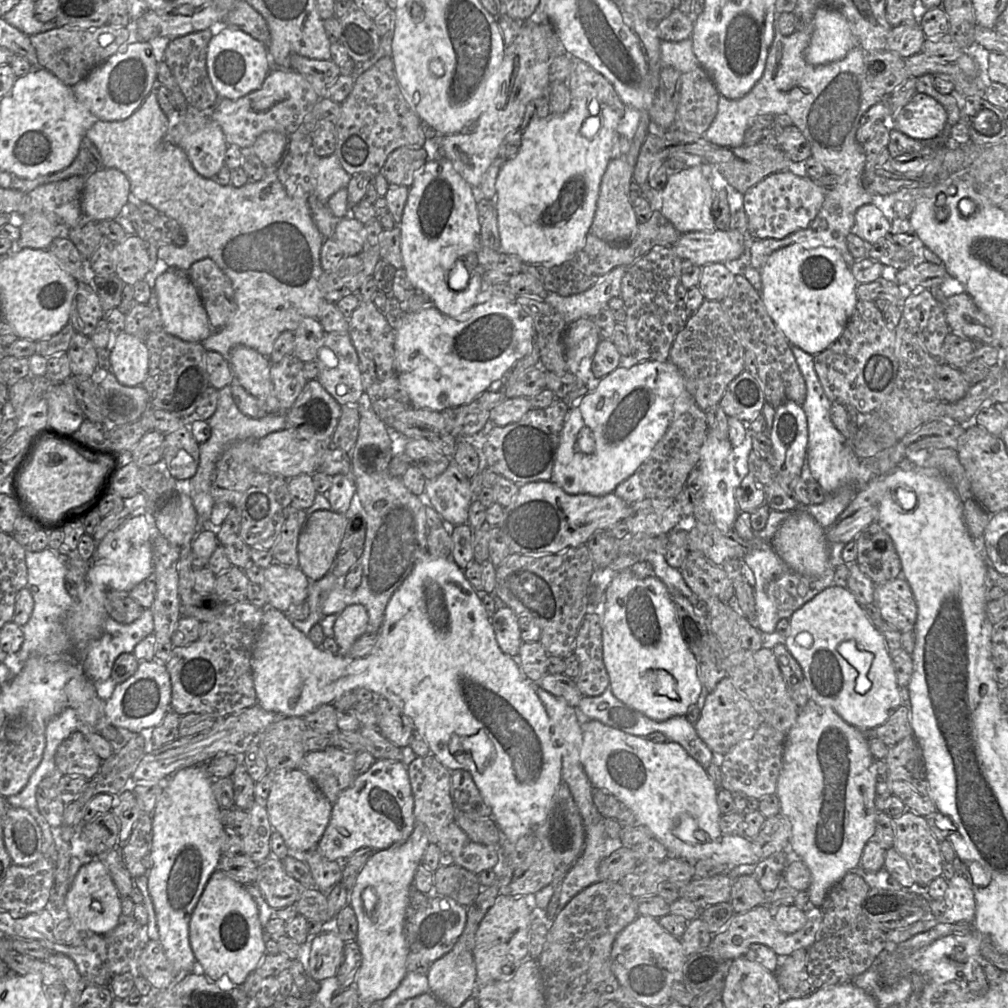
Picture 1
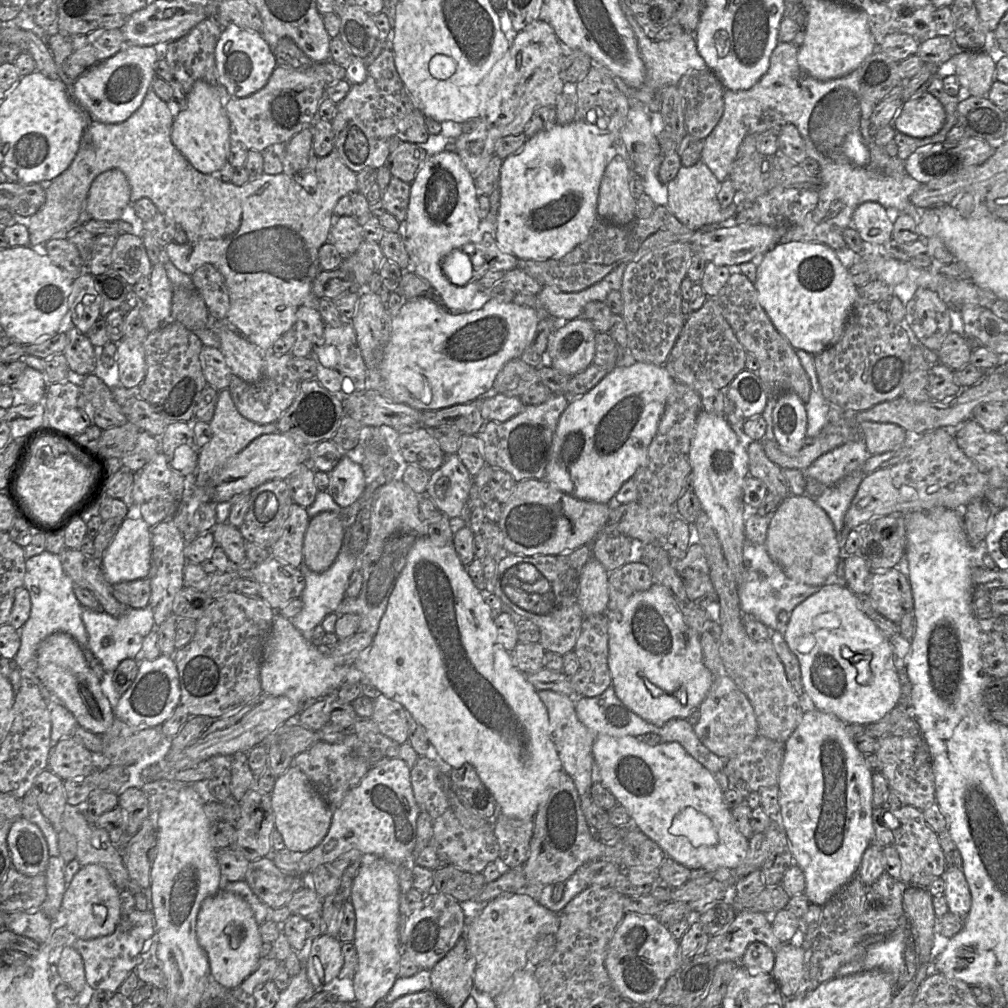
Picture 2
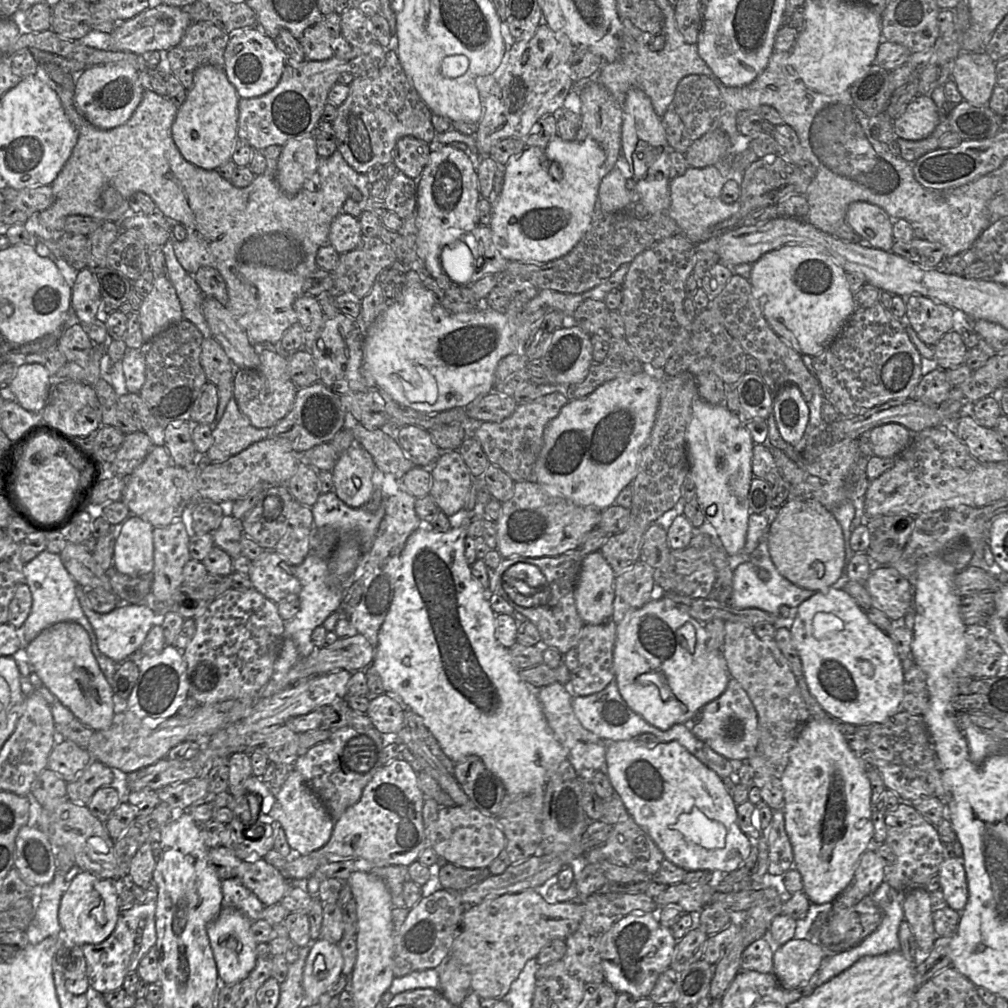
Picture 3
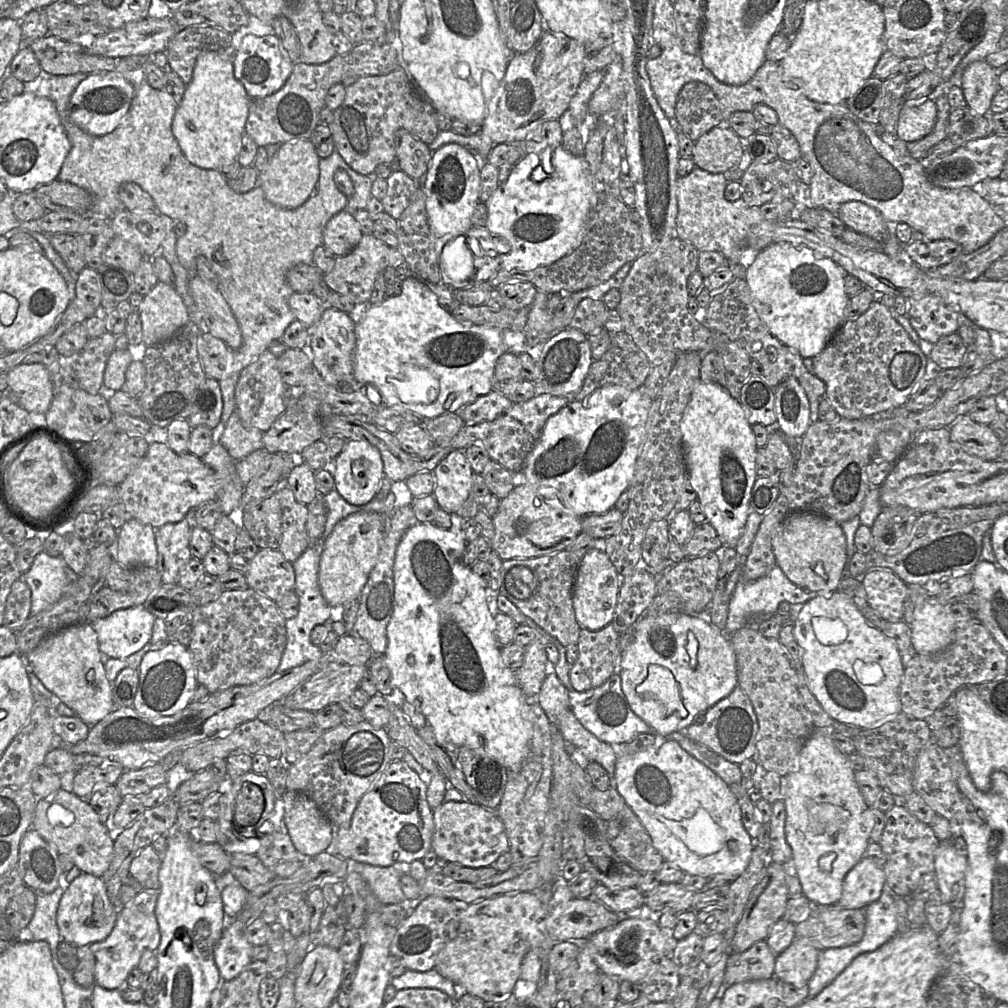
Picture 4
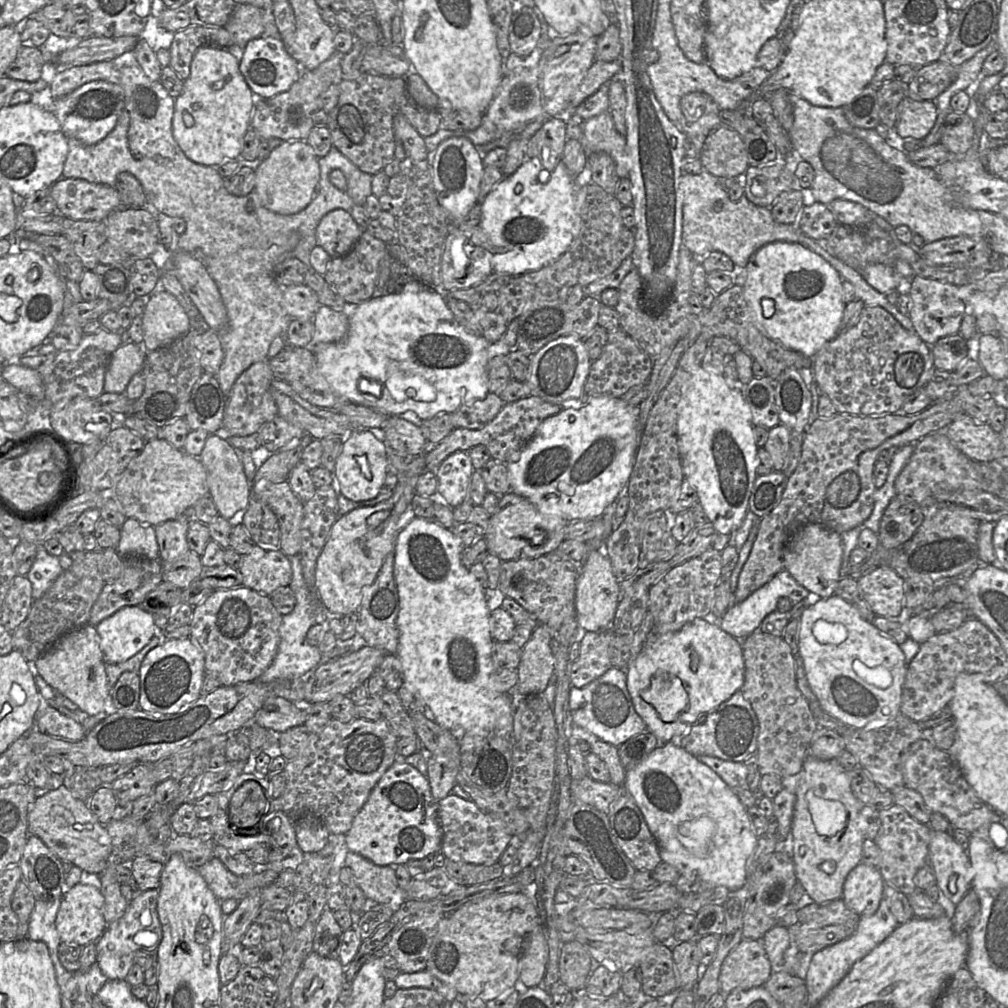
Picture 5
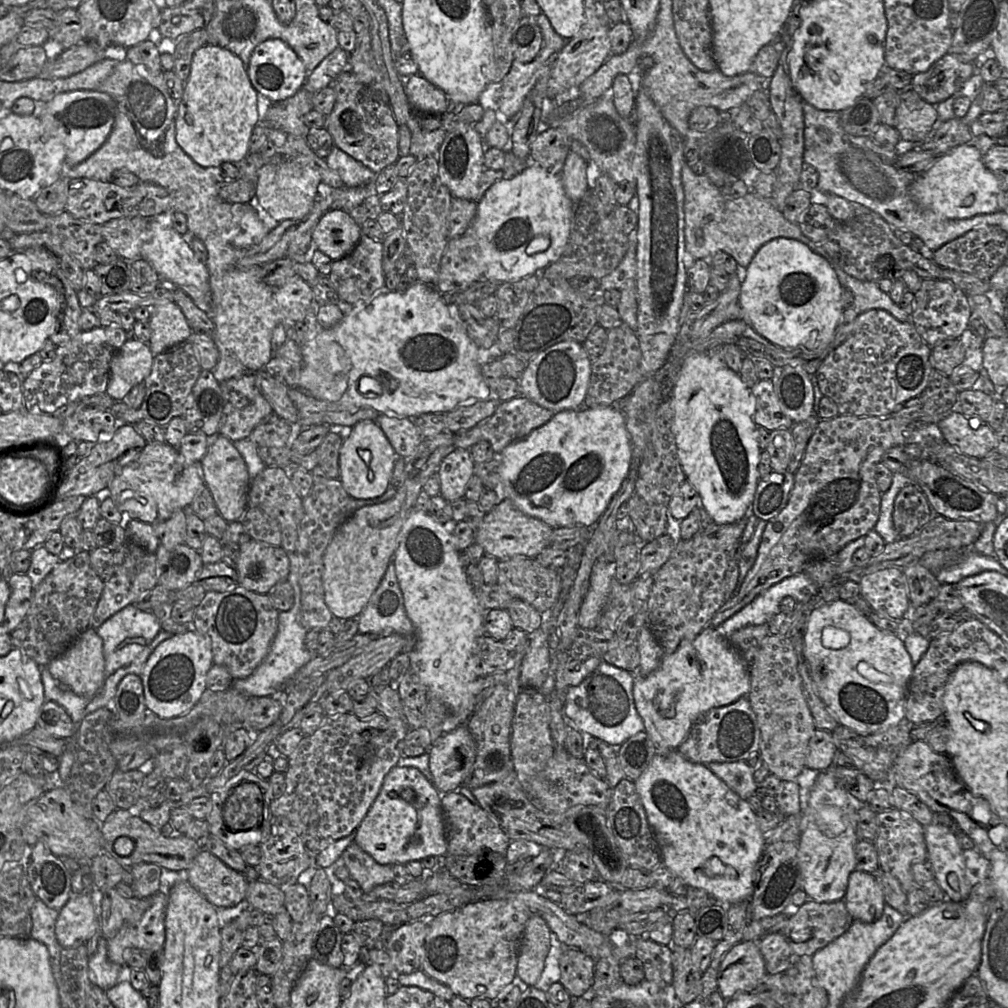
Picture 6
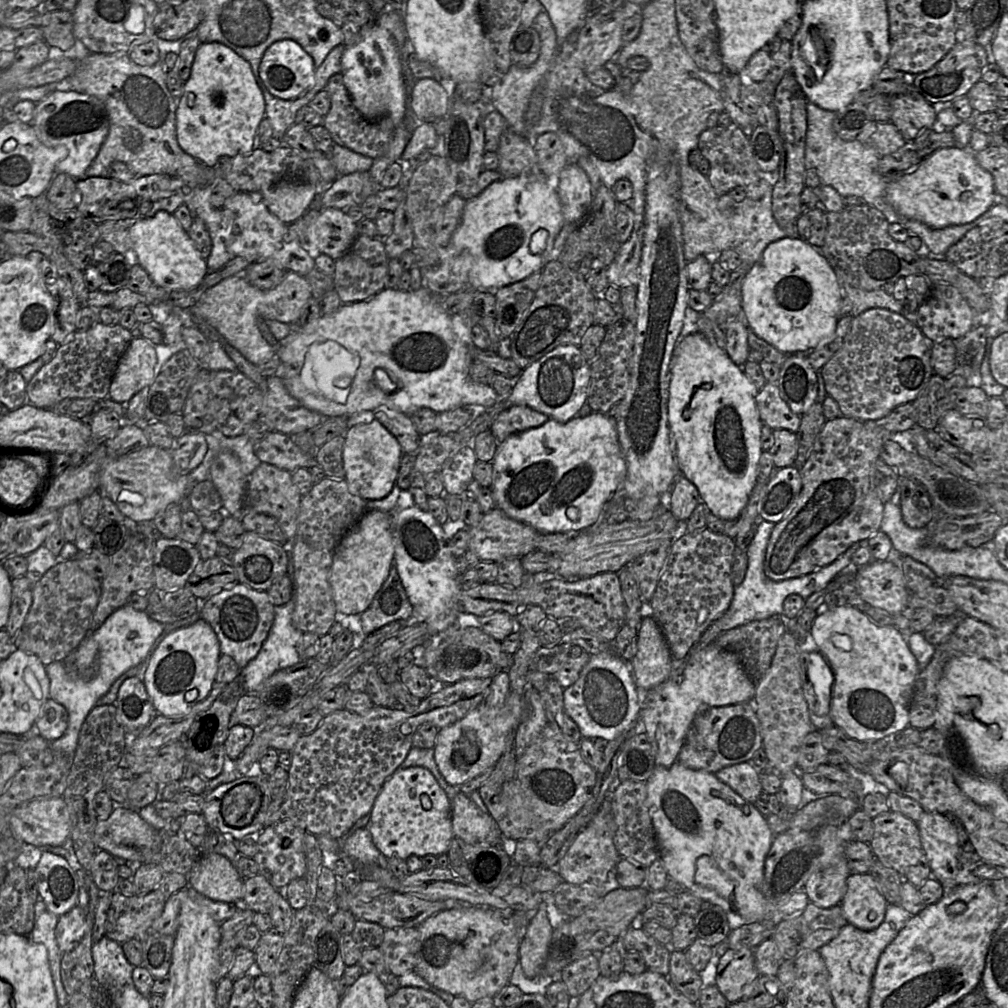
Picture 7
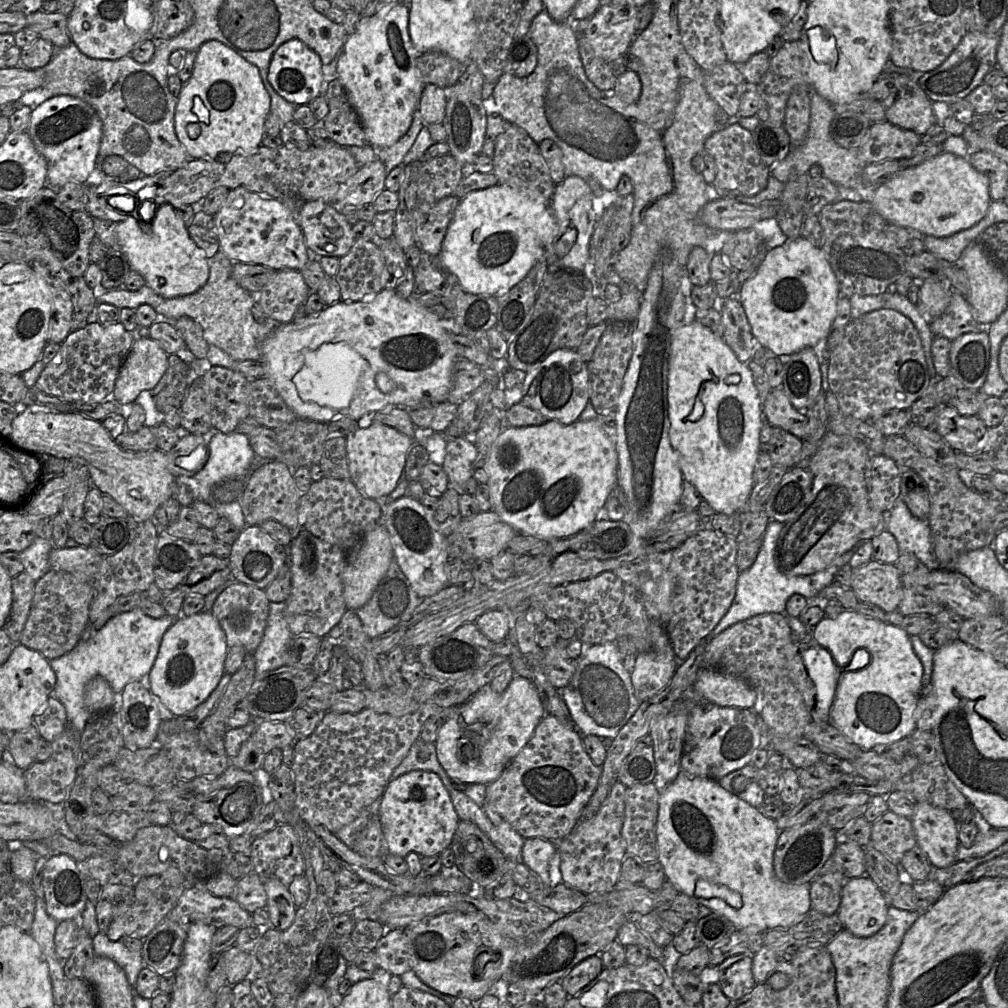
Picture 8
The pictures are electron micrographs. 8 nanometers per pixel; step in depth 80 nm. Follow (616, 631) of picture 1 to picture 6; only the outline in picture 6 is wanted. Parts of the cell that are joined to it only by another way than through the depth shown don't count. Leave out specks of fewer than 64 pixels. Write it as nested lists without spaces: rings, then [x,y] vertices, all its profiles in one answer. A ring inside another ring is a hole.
[[[705,627],[693,640],[684,639],[677,650],[664,654],[659,667],[647,676],[634,675],[633,697],[645,731],[654,742],[657,753],[678,750],[694,722],[713,708],[729,705],[750,690],[749,664],[719,628]]]

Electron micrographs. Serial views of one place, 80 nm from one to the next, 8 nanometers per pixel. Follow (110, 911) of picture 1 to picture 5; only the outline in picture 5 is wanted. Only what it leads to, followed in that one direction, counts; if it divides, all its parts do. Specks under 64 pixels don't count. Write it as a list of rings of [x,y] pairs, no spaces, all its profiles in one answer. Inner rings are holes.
[[[99,878],[94,883],[79,882],[66,889],[61,898],[55,926],[61,942],[69,945],[83,948],[98,941],[107,928]]]

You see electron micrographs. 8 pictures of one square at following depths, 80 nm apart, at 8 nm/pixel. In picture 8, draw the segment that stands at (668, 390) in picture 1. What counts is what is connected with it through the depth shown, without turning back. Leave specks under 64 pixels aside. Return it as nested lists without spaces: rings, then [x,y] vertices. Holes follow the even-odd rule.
[[[594,419],[594,420],[590,420],[590,421],[576,421],[574,423],[571,423],[569,425],[564,425],[561,424],[559,422],[557,422],[556,420],[548,420],[546,423],[543,423],[541,425],[535,425],[535,426],[526,426],[526,427],[506,427],[503,428],[502,431],[500,432],[499,436],[495,439],[495,441],[493,442],[489,452],[487,453],[486,456],[481,456],[479,454],[479,457],[485,457],[485,470],[486,473],[488,475],[488,482],[487,485],[489,487],[489,492],[490,492],[490,498],[491,498],[491,504],[492,504],[492,509],[493,511],[495,511],[498,516],[507,524],[509,524],[511,527],[513,527],[516,531],[517,534],[525,534],[525,535],[529,535],[529,536],[534,536],[543,540],[547,540],[547,541],[552,541],[552,540],[559,540],[559,539],[563,539],[563,538],[568,538],[571,537],[579,532],[581,532],[582,530],[588,528],[593,522],[598,521],[598,514],[599,511],[605,506],[605,504],[607,503],[608,499],[610,498],[610,495],[612,493],[612,491],[615,489],[616,487],[616,482],[617,482],[617,471],[618,471],[618,454],[617,454],[617,450],[615,447],[615,443],[611,440],[611,438],[606,434],[601,422],[599,421],[599,419]]]

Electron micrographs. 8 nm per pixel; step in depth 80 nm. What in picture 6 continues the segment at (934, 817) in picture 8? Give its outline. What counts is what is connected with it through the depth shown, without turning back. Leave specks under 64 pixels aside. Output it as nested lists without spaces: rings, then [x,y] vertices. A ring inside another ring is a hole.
[[[939,823],[924,827],[927,859],[934,871],[934,879],[951,901],[968,899],[971,885],[966,877],[963,850],[953,832]]]

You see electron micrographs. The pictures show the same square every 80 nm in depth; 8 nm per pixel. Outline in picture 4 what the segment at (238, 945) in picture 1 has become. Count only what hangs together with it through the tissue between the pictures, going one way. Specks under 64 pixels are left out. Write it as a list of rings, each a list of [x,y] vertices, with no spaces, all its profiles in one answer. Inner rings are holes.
[[[227,922],[214,948],[214,961],[224,981],[234,979],[252,962],[251,950],[240,925]]]

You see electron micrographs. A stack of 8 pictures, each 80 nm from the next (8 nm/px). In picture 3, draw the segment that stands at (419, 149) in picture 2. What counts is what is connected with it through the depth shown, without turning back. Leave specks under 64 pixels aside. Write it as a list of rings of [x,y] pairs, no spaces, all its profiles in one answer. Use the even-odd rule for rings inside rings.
[[[406,136],[397,141],[392,163],[407,177],[418,180],[429,161],[430,153],[429,144]]]

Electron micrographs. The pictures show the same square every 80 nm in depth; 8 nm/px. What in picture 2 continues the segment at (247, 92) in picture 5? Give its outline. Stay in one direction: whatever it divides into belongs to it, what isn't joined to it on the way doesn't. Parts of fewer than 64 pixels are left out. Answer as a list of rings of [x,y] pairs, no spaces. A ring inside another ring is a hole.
[[[198,80],[187,95],[186,107],[174,119],[172,143],[196,170],[204,174],[213,174],[228,162],[232,141],[226,104],[230,98],[222,86]]]

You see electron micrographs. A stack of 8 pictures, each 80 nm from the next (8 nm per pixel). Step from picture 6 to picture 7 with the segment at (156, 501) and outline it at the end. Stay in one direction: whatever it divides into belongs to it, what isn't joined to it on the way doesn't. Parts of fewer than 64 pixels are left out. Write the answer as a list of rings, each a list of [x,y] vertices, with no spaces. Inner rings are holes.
[[[149,445],[124,456],[107,460],[100,476],[100,492],[108,496],[132,522],[152,522],[170,504],[189,495],[193,475],[177,471],[170,450]]]

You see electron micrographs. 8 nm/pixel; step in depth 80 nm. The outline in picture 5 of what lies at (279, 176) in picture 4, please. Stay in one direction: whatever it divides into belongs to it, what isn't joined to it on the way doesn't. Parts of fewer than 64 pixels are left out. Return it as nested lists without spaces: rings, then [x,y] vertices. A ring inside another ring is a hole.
[[[288,140],[271,151],[268,158],[255,163],[255,190],[268,210],[281,215],[296,214],[305,209],[315,196],[320,180],[319,158],[306,141]]]

